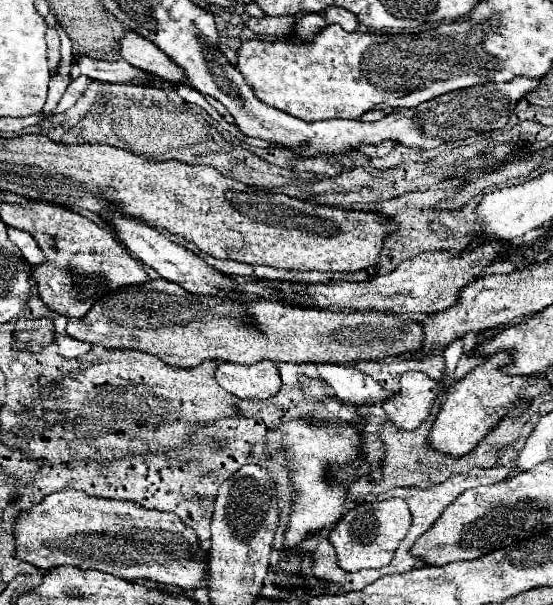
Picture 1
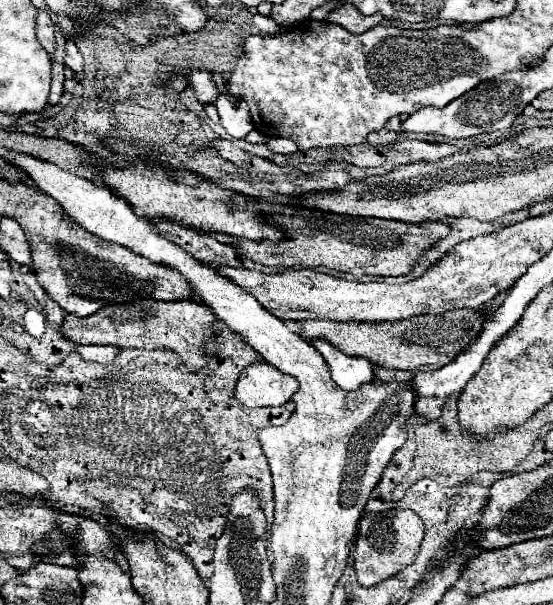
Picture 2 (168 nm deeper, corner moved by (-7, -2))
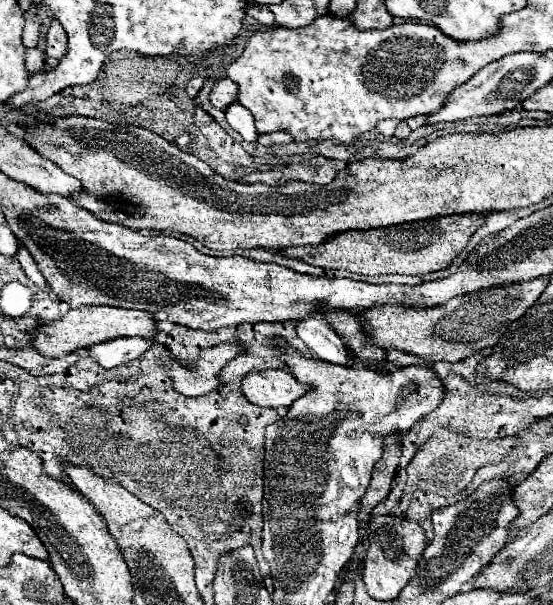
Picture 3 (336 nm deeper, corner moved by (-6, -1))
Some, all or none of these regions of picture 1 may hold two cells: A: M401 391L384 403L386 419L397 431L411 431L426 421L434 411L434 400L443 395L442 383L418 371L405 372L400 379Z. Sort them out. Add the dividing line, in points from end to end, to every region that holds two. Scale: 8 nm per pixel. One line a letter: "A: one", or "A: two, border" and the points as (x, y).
A: one

